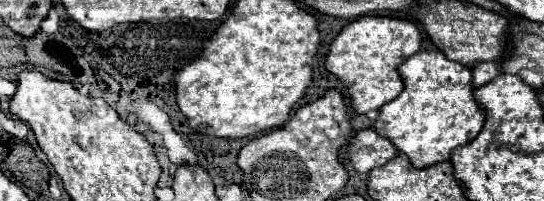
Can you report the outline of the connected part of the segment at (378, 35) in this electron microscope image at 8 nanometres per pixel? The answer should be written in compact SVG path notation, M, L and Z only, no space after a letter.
M360 16L348 26L344 26L342 32L332 42L330 52L326 56L326 70L336 74L348 86L348 94L354 110L366 114L368 110L382 108L386 102L394 100L402 92L404 82L402 76L398 74L398 66L406 62L410 56L414 56L420 48L422 48L422 32L414 20L394 18L394 16Z

